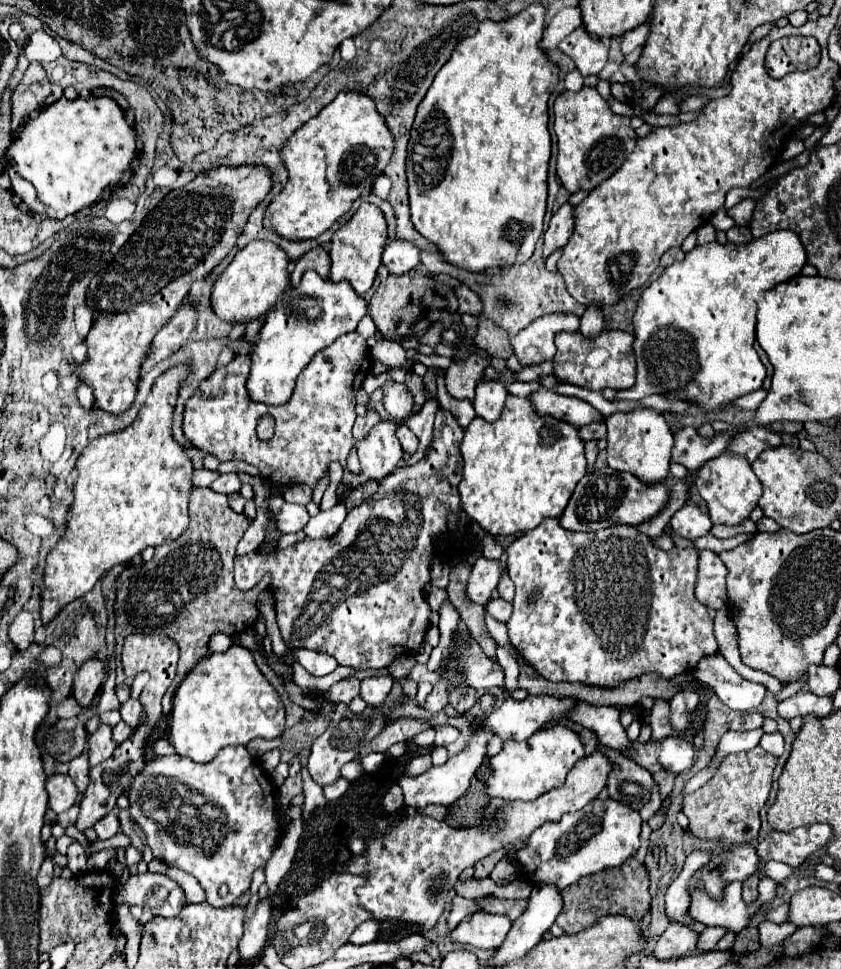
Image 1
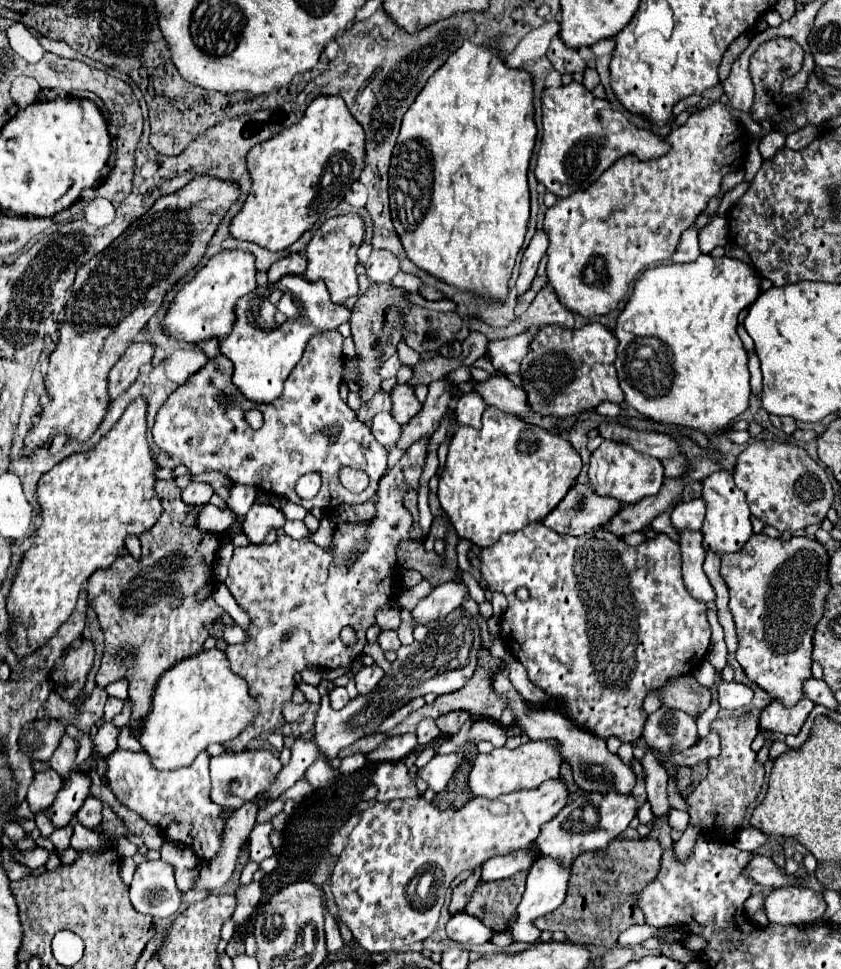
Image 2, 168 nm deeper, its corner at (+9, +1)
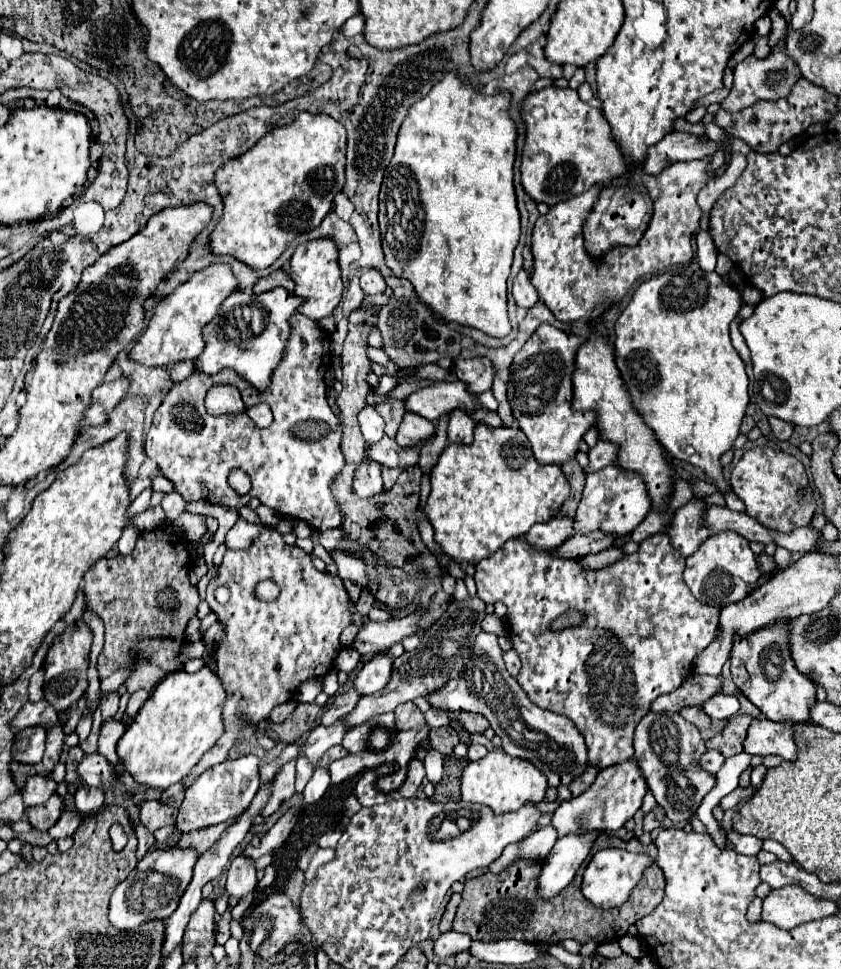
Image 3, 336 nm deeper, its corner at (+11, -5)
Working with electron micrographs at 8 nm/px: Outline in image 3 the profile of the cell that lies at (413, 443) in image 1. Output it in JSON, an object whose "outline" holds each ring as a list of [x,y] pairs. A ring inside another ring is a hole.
{"outline":[[[365,406],[359,412],[359,426],[367,446],[371,446],[373,442],[379,442],[385,436],[385,420],[379,416],[379,412],[373,406]]]}

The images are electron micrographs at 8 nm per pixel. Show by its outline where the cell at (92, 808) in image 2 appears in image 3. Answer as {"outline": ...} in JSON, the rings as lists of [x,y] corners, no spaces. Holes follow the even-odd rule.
{"outline":[[[81,786],[75,792],[75,810],[81,816],[97,814],[99,808],[103,808],[103,790],[91,788],[91,786]]]}

